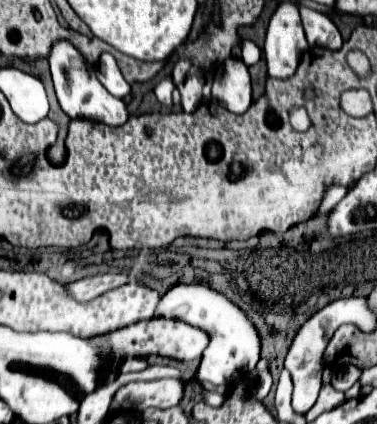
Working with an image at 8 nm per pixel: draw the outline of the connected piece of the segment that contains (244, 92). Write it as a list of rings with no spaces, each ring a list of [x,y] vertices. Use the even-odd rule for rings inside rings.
[[[236,57],[228,59],[220,69],[220,75],[215,76],[213,80],[211,95],[230,113],[244,113],[252,103],[248,67]]]

